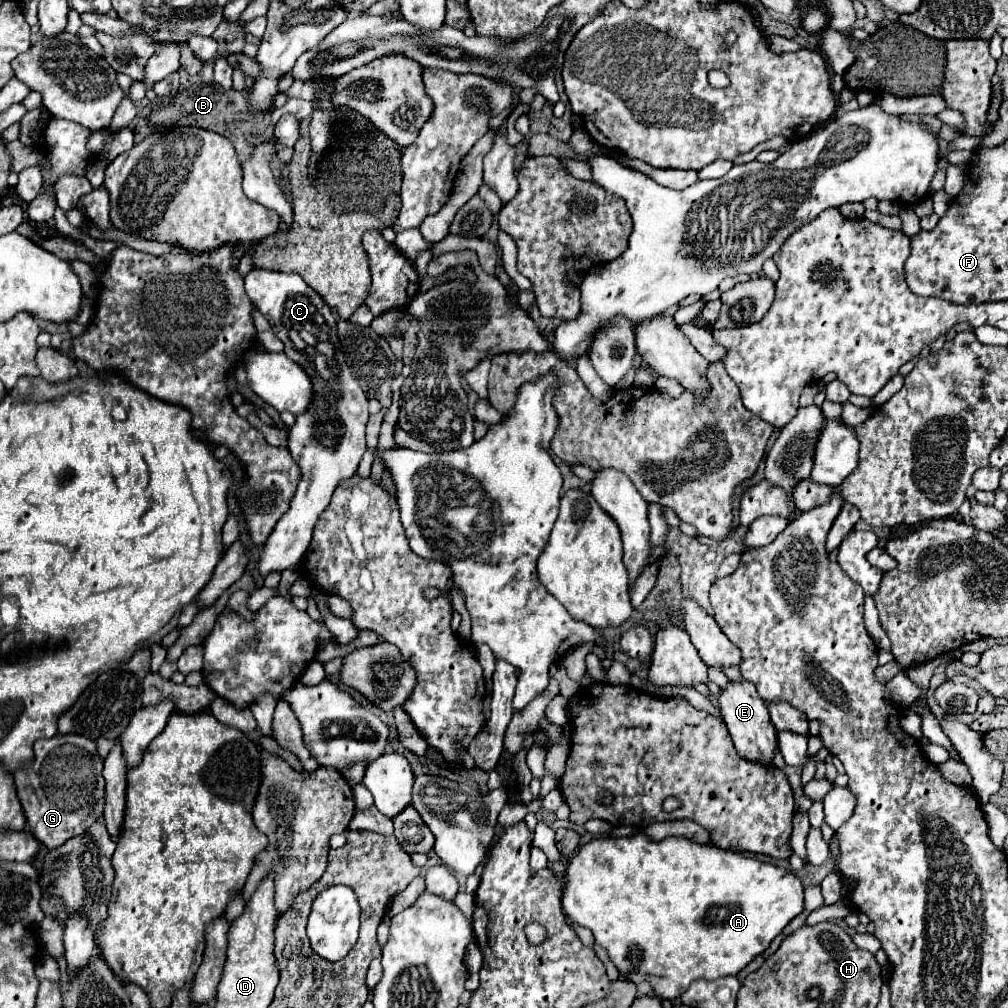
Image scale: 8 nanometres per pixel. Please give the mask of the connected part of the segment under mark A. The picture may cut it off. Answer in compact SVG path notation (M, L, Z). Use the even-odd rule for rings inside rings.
M644 832L622 836L622 838L596 838L582 846L582 850L568 862L568 882L562 898L566 914L580 926L586 926L592 930L596 942L606 948L610 960L618 968L622 976L628 976L634 984L638 982L650 982L654 988L654 994L666 1000L680 1000L682 992L688 990L688 986L694 980L716 980L722 976L736 976L744 966L748 966L756 956L760 956L770 942L782 934L782 930L804 912L804 890L798 874L794 870L786 870L768 862L760 862L756 858L746 858L744 854L736 854L730 850L716 848L712 844L696 844L692 840L684 840L680 836L670 836L660 842L650 840Z

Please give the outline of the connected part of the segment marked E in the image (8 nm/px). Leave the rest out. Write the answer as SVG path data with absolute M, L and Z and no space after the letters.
M744 678L738 680L738 682L730 680L728 686L720 690L718 710L720 710L720 716L722 716L726 728L728 728L730 736L732 736L732 742L734 742L738 754L744 756L746 760L752 760L752 762L772 764L774 748L778 746L776 728L770 722L766 702L756 692L756 686L750 680L744 680Z

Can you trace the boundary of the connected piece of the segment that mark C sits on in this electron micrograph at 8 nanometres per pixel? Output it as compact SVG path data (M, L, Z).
M254 268L244 278L244 288L246 288L246 294L252 300L254 308L266 316L274 334L284 344L284 354L288 358L292 358L296 364L300 364L304 368L304 372L308 372L308 376L312 380L312 388L314 388L312 408L306 408L300 416L296 416L294 426L288 430L288 448L302 470L302 478L300 478L298 490L290 502L290 510L280 518L274 532L268 536L264 550L260 554L260 560L256 564L260 576L268 576L270 572L282 572L282 570L298 564L302 560L302 556L306 554L310 540L312 540L314 524L316 524L318 516L324 512L324 508L330 504L334 488L338 486L340 480L354 476L358 470L360 458L364 454L366 422L368 422L370 414L368 414L368 398L366 398L364 390L360 388L358 380L352 376L352 372L344 360L344 352L340 352L340 340L336 334L336 318L334 318L330 306L326 306L326 302L298 274L282 274L282 272Z

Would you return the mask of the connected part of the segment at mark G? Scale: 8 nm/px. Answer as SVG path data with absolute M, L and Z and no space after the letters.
M56 734L34 744L34 762L24 762L14 772L18 800L22 802L28 830L48 848L58 848L72 836L84 834L104 810L102 758L86 736Z

